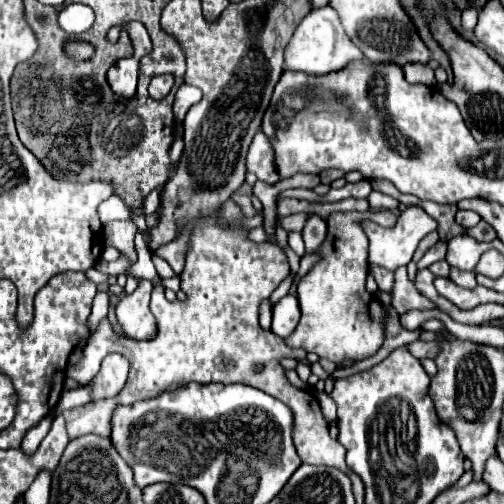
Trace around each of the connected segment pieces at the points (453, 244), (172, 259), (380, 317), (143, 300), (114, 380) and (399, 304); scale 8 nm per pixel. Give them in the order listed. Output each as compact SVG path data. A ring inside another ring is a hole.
M460 234L454 236L452 240L448 240L448 252L446 252L446 262L450 266L456 266L460 270L468 270L474 272L480 256L490 250L496 248L498 252L502 252L502 242L494 240L494 242L478 242L468 234Z
M182 234L178 240L172 240L172 242L168 242L162 248L156 250L158 256L168 260L168 264L174 268L176 274L180 274L182 268L184 268L184 252L186 252L184 244L186 244L186 240L184 240L184 234Z
M390 210L368 212L334 212L328 218L328 236L320 246L322 260L300 280L297 298L302 318L296 330L284 338L290 348L304 348L320 358L334 362L338 368L346 360L360 362L374 356L384 344L386 312L374 296L366 292L368 276L368 238L360 226L362 220L374 220L380 226L394 226L396 216Z
M142 280L136 292L122 298L116 306L118 322L122 324L122 330L128 338L150 340L158 332L156 318L148 308L150 292L152 292L152 284L148 280Z
M118 352L108 354L102 360L100 372L94 376L92 400L116 396L124 388L126 376L128 376L128 360Z
M400 266L394 270L394 288L392 288L392 306L396 312L408 312L408 310L428 310L436 308L434 302L430 302L426 296L422 296L414 284L410 282L406 268Z

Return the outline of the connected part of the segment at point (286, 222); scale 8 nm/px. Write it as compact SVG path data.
M306 212L290 214L290 216L282 218L282 220L280 220L280 224L282 224L282 228L284 228L284 230L298 230L298 232L300 232L300 230L304 228L304 224L306 224L308 216L310 216L310 214L306 214Z

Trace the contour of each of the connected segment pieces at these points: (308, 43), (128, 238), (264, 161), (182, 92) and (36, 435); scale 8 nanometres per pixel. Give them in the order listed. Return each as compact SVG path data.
M330 6L314 8L310 10L304 20L294 30L294 36L288 42L288 48L284 48L284 70L302 70L308 74L328 74L332 70L340 70L344 64L352 60L366 60L360 50L348 42L348 36L344 34L344 28L340 24L340 18Z
M114 220L104 224L102 236L106 246L114 246L122 256L130 260L130 264L136 262L136 246L134 246L134 236L136 236L136 226L130 220Z
M258 132L250 144L250 150L246 156L246 168L248 172L256 174L258 180L264 180L268 184L274 184L280 180L274 168L274 160L272 160L272 146L266 140L264 132Z
M182 84L178 90L176 90L176 98L174 98L174 118L180 122L184 120L188 108L196 102L200 102L202 98L202 90L196 88L196 86L190 86L190 84Z
M46 416L38 426L34 426L32 430L28 430L28 434L24 436L22 446L20 446L20 450L22 450L26 456L30 456L32 452L36 452L36 448L40 446L40 442L44 440L44 436L46 436L48 430L50 430L50 424L52 424L52 416Z

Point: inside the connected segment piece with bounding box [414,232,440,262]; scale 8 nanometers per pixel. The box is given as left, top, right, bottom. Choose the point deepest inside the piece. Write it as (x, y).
(430, 239)

